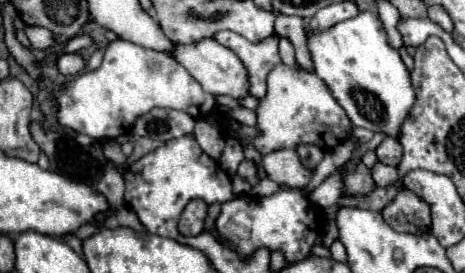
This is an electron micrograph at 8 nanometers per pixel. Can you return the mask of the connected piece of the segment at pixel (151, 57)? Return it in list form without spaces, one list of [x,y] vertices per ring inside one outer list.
[[[120,38],[110,42],[110,46],[104,52],[104,62],[98,70],[78,76],[74,82],[64,86],[62,90],[54,90],[54,96],[58,102],[60,124],[64,124],[80,134],[88,134],[92,138],[98,138],[98,140],[100,138],[116,138],[120,134],[126,134],[132,128],[134,120],[152,108],[184,110],[192,118],[200,120],[200,118],[208,118],[212,114],[212,108],[216,106],[216,98],[212,94],[204,92],[202,86],[190,76],[190,72],[182,64],[178,64],[172,56],[136,46],[136,44],[120,40]]]

